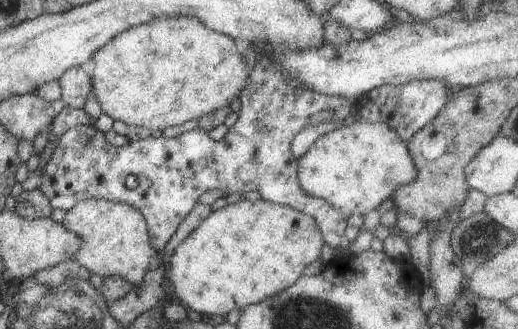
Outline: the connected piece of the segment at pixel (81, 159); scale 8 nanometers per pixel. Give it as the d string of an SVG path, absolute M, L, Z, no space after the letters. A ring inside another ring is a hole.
M261 46L261 54L258 54L256 65L250 72L247 85L238 97L242 103L238 113L239 119L234 126L229 128L227 136L220 142L213 141L209 137L209 131L196 127L169 139L164 138L161 134L153 134L145 140L129 141L123 147L115 147L107 142L103 133L91 130L85 125L78 125L67 130L58 138L55 152L43 170L40 190L49 199L53 209L62 209L65 212L80 201L92 197L133 206L140 211L140 214L143 214L148 227L151 247L157 252L161 252L167 242L171 240L181 222L185 220L195 204L198 204L199 197L208 190L215 189L219 189L222 193L238 192L243 195L250 191L257 191L263 201L289 206L313 218L319 225L318 228L324 237L324 242L333 249L344 245L344 235L348 228L347 218L321 198L311 197L302 192L298 182L297 162L293 158L290 146L294 136L304 126L325 121L342 124L349 112L359 114L360 107L357 99L321 95L297 85L292 79L287 79L274 61L270 60L271 49L263 50L263 46ZM129 175L137 177L139 182L139 186L133 190L129 190L125 184Z

